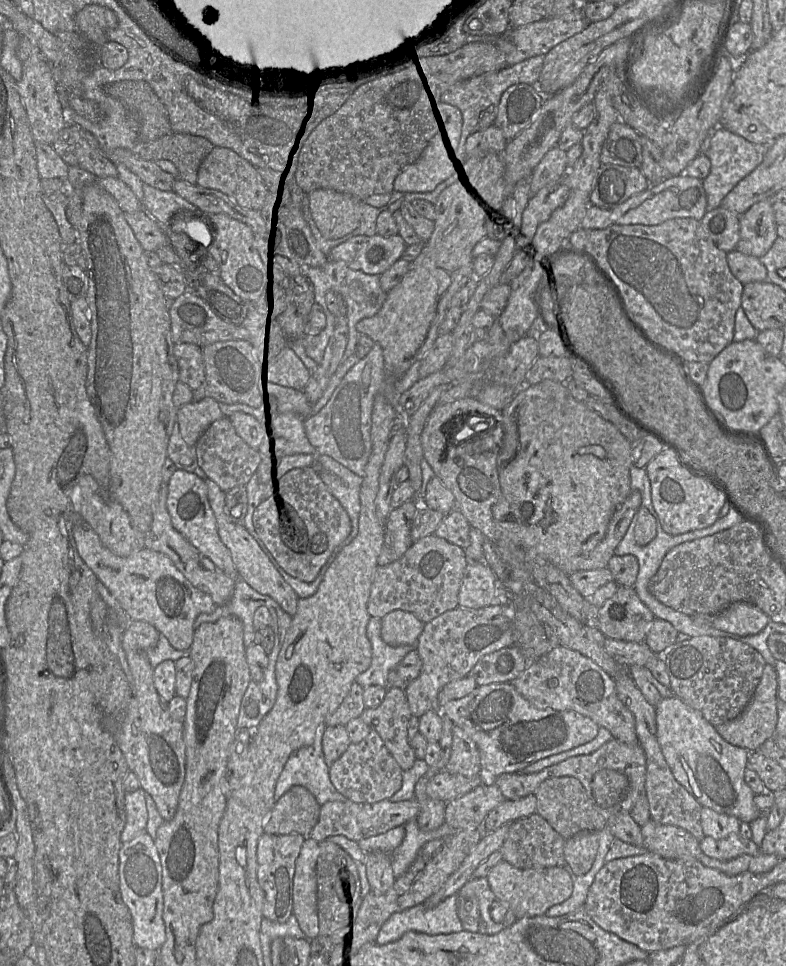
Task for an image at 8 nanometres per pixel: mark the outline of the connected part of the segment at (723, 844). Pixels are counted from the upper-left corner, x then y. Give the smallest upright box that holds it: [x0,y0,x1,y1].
[700,833,761,860]

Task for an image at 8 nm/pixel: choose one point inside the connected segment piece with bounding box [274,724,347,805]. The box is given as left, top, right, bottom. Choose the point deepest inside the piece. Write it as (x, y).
(307, 767)

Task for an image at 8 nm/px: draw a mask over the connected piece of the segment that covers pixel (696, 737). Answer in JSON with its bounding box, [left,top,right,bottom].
[655,696,762,823]

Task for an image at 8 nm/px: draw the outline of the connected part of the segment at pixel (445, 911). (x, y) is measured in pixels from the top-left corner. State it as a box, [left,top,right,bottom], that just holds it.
[376,893,464,945]

